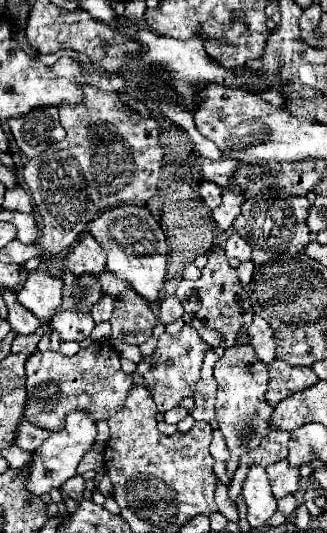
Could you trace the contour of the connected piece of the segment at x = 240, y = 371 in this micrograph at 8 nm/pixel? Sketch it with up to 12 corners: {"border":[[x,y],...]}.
{"border":[[236,345],[214,365],[215,419],[230,451],[268,433],[268,369],[252,347]]}

